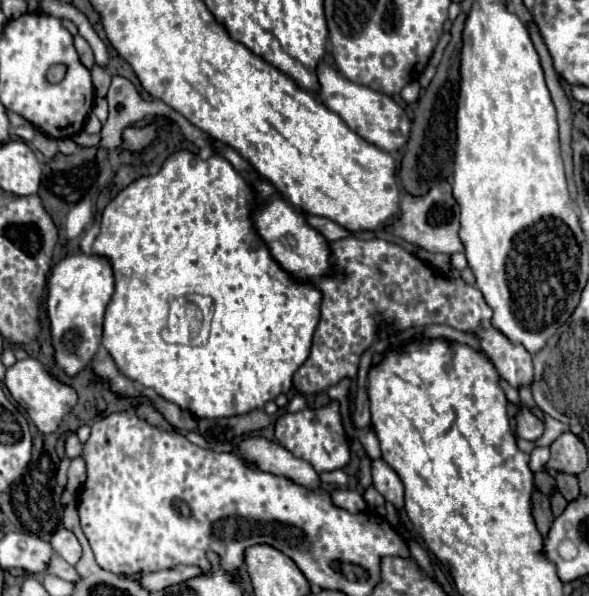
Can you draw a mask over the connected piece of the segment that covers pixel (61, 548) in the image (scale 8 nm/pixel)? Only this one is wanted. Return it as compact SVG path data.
M59 528L53 536L51 536L51 546L55 550L55 554L59 554L65 562L69 564L77 564L79 562L79 556L81 556L81 546L75 538L73 532L65 530L65 528Z

